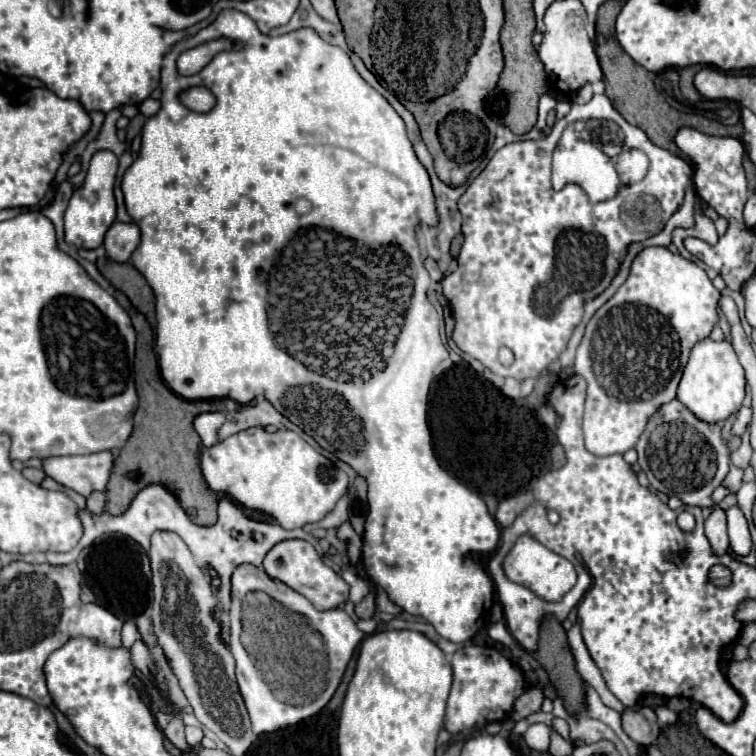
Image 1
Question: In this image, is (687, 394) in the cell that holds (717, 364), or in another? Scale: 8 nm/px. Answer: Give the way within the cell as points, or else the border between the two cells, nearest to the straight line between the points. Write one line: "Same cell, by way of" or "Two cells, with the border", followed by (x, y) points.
Same cell, by way of (702, 377)

